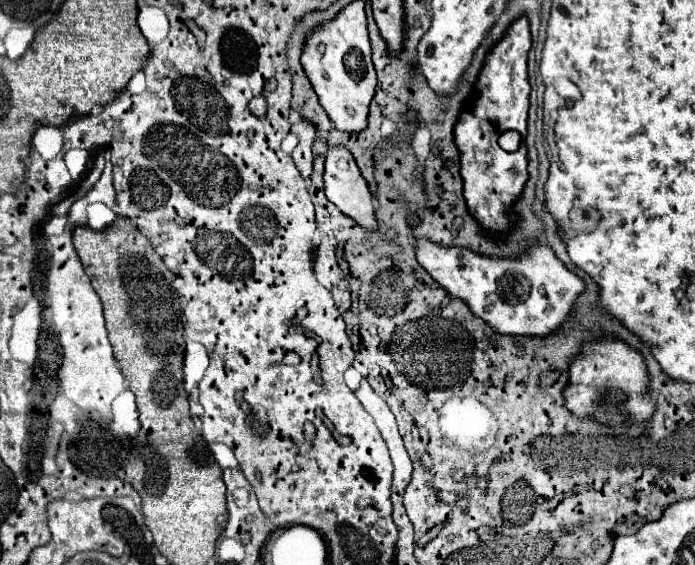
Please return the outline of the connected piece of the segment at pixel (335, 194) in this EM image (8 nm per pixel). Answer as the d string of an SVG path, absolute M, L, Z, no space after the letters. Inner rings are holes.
M327 148L327 160L325 160L325 196L329 202L333 202L345 216L355 220L363 230L375 232L377 230L377 218L375 218L375 206L373 196L369 192L369 186L365 178L361 176L355 158L345 152L345 148Z

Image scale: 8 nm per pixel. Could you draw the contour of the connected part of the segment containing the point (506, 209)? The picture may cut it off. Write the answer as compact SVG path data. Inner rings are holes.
M527 16L517 18L503 34L503 38L487 52L483 68L479 70L479 78L475 82L477 88L477 96L473 100L469 100L461 114L459 120L455 124L455 144L459 148L461 154L461 176L463 176L463 184L465 184L465 200L467 200L467 208L469 212L479 220L479 224L483 224L483 228L487 228L487 232L495 232L495 234L505 234L507 226L511 226L513 222L513 214L511 208L515 204L515 200L519 198L525 182L527 182L527 148L525 148L525 136L527 136L527 110L529 110L529 78L527 78L527 52L531 48L531 34L529 34L529 20ZM505 128L513 128L521 134L521 144L515 152L505 152L499 146L499 136L505 132Z

